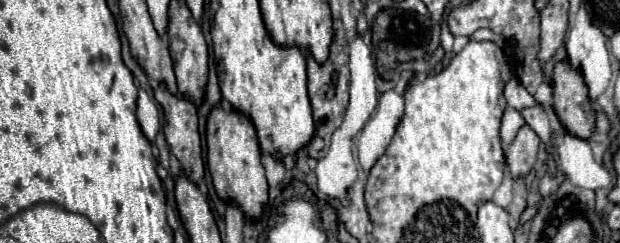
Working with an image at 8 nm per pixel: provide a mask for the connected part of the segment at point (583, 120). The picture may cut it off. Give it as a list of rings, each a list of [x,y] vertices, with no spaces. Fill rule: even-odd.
[[[568,61],[556,63],[552,91],[554,111],[564,127],[580,139],[590,139],[596,131],[594,109],[588,99],[588,89],[582,75]]]

